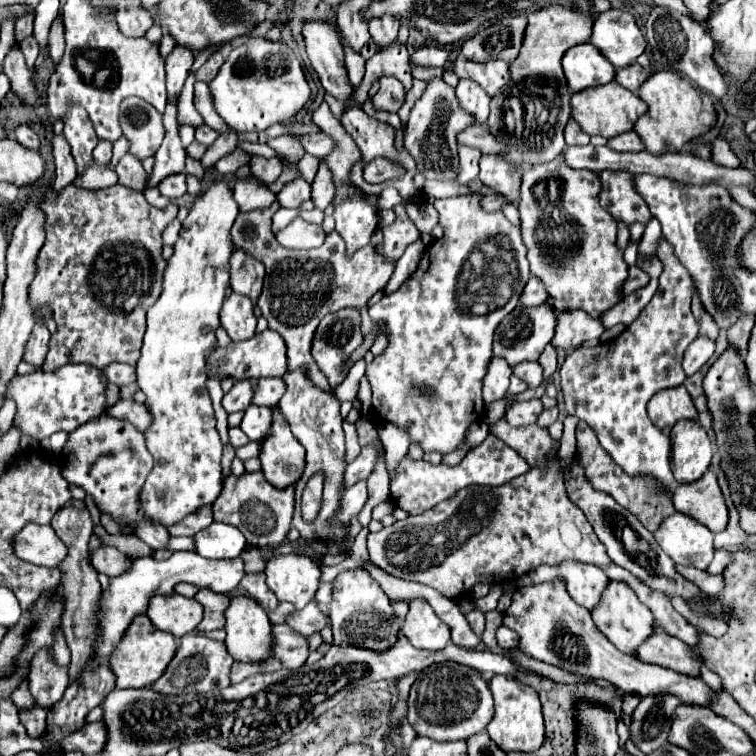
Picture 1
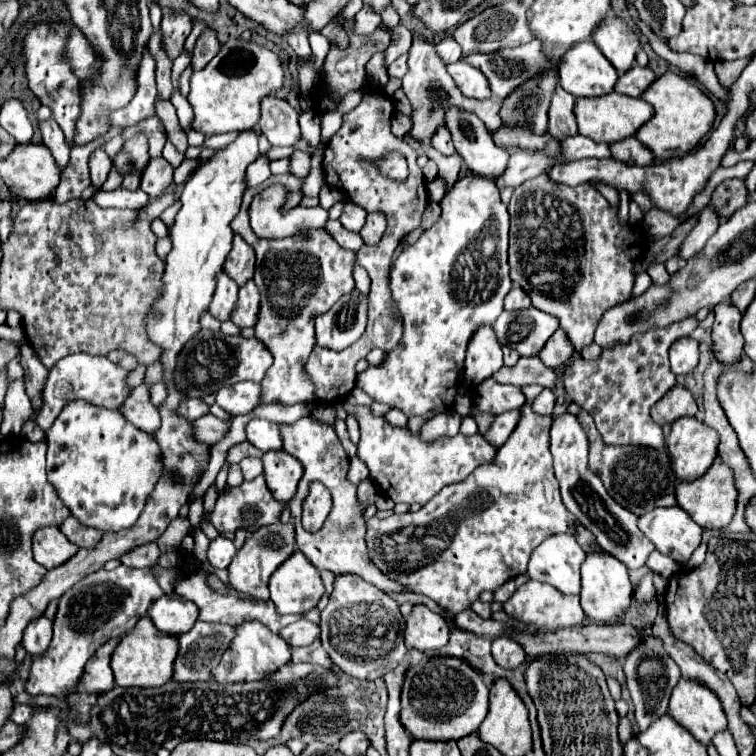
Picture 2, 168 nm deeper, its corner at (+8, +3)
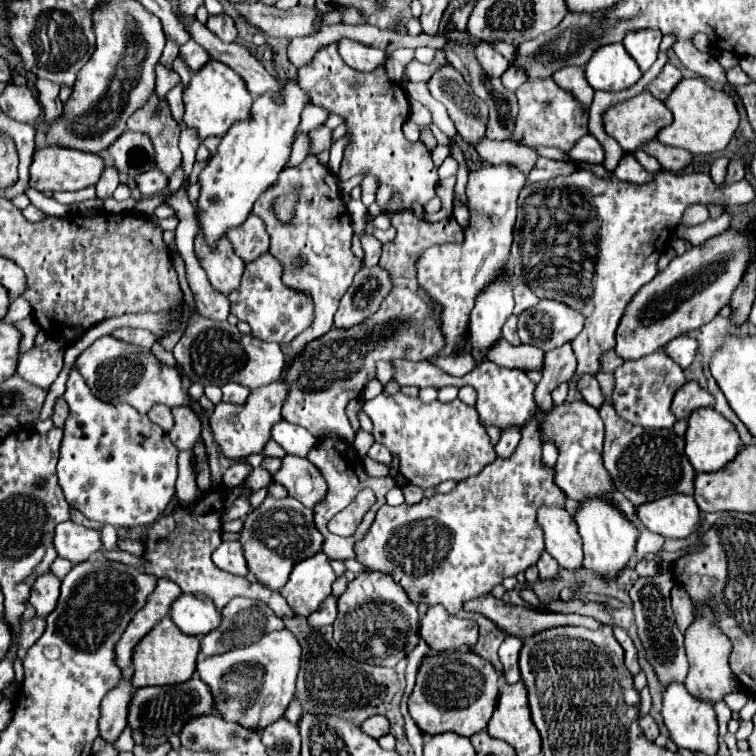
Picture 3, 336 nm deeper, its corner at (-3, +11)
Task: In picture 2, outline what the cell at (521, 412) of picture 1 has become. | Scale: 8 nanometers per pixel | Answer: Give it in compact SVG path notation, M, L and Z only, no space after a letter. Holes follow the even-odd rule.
M520 408L508 410L504 414L498 414L496 420L494 420L494 424L492 424L492 428L484 434L484 438L488 442L492 442L492 444L502 446L508 440L508 436L512 434L512 430L516 428L518 420L520 420Z

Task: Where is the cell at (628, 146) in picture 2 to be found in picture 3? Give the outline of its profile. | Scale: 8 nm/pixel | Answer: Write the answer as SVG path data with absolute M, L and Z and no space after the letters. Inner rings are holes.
M653 140L651 144L647 144L647 148L643 148L647 154L655 156L661 164L663 170L669 172L681 172L685 170L691 162L693 162L693 154L685 152L683 148L673 148L673 146L665 146L659 140Z

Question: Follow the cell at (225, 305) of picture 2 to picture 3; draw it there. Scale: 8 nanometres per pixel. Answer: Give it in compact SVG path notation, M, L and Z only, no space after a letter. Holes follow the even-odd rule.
M199 230L195 236L195 256L205 268L215 290L229 294L231 290L235 290L235 286L239 286L245 262L235 254L227 236L221 236L217 240L217 246L211 248L207 246L203 232Z

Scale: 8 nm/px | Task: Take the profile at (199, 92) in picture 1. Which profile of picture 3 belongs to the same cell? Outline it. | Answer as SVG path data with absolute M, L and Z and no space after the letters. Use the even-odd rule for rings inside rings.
M187 40L183 46L181 46L181 58L187 62L187 66L197 72L201 66L207 64L209 56L207 56L207 50L203 50L203 46L195 44L195 40Z

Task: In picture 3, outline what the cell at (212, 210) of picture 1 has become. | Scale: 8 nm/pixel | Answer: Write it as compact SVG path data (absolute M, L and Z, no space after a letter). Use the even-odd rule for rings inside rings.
M287 80L285 84L281 84L279 92L265 92L263 96L255 98L251 116L235 124L235 128L231 128L231 132L223 136L217 154L199 174L199 220L209 244L215 244L215 240L219 240L219 236L225 234L229 228L237 228L249 216L259 194L277 184L277 176L289 160L291 144L301 122L301 112L309 104L311 98L299 86L299 80ZM277 98L281 98L281 102L277 102Z

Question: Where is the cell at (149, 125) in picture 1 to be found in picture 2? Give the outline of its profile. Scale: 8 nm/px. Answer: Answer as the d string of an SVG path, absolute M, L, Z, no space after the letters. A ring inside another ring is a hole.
M138 132L134 138L124 142L124 148L122 148L120 156L116 156L114 164L118 166L118 170L122 174L128 174L132 170L146 168L148 160L150 160L150 156L148 156L148 138L146 138L146 134Z

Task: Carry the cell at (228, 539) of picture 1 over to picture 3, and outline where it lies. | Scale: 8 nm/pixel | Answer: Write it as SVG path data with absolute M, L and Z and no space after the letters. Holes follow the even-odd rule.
M223 542L215 552L213 552L213 562L217 568L237 574L237 576L247 576L247 564L243 550L239 548L239 542Z

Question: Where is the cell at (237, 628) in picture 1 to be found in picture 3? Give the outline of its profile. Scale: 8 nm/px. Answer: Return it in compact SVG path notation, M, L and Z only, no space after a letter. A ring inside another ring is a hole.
M269 632L249 648L229 650L197 660L199 678L213 694L213 710L227 722L261 732L283 718L293 694L301 664L299 642L291 632Z

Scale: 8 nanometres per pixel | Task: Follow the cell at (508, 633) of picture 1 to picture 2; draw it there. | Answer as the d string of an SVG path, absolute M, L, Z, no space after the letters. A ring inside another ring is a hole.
M498 636L492 640L492 656L502 668L516 668L524 660L524 648L510 636Z

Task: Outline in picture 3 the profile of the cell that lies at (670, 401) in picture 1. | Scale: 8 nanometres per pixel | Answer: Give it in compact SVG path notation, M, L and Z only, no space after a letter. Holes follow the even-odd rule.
M687 382L677 390L671 404L671 412L677 416L677 420L681 420L681 418L689 418L693 410L711 404L715 404L715 398L707 390L703 390L697 382Z

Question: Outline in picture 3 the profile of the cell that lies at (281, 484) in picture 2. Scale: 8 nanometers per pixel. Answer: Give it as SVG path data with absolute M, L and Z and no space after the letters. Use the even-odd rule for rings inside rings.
M285 456L281 470L273 474L273 480L281 482L287 492L307 508L323 502L327 494L327 484L321 472L307 458Z

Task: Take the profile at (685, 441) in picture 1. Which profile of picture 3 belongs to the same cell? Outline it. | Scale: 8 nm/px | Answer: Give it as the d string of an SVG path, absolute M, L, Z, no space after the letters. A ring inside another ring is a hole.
M699 408L689 418L689 428L685 434L685 454L697 472L717 472L725 468L741 450L741 438L737 428L725 420L713 408Z

